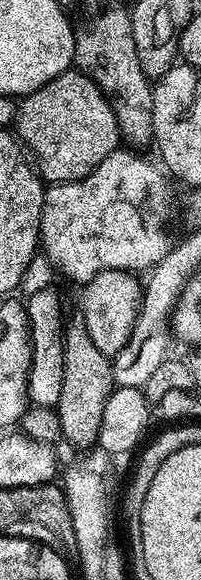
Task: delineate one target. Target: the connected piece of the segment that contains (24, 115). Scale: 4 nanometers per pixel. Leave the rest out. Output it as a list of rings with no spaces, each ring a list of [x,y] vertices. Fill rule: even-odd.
[[[77,67],[65,69],[56,75],[56,79],[18,101],[16,133],[23,146],[32,154],[39,174],[50,183],[84,179],[120,145],[118,119],[110,106],[110,98],[89,75]]]

